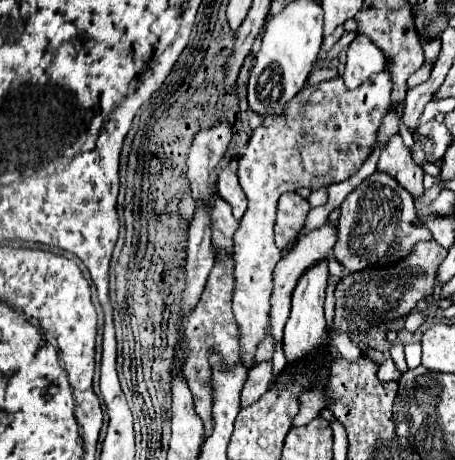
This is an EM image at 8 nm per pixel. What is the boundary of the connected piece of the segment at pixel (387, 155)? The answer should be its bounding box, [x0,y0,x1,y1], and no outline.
[377,134,423,196]

